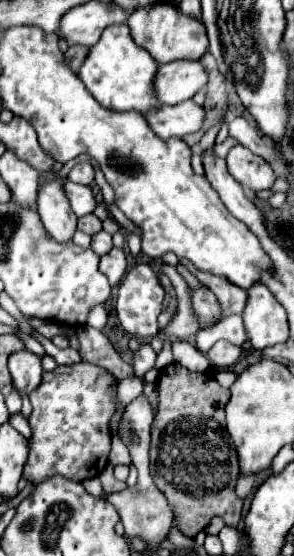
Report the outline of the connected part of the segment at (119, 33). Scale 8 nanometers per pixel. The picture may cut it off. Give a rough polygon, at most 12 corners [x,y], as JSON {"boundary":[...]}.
{"boundary":[[110,24],[78,78],[106,108],[158,106],[158,64]]}

